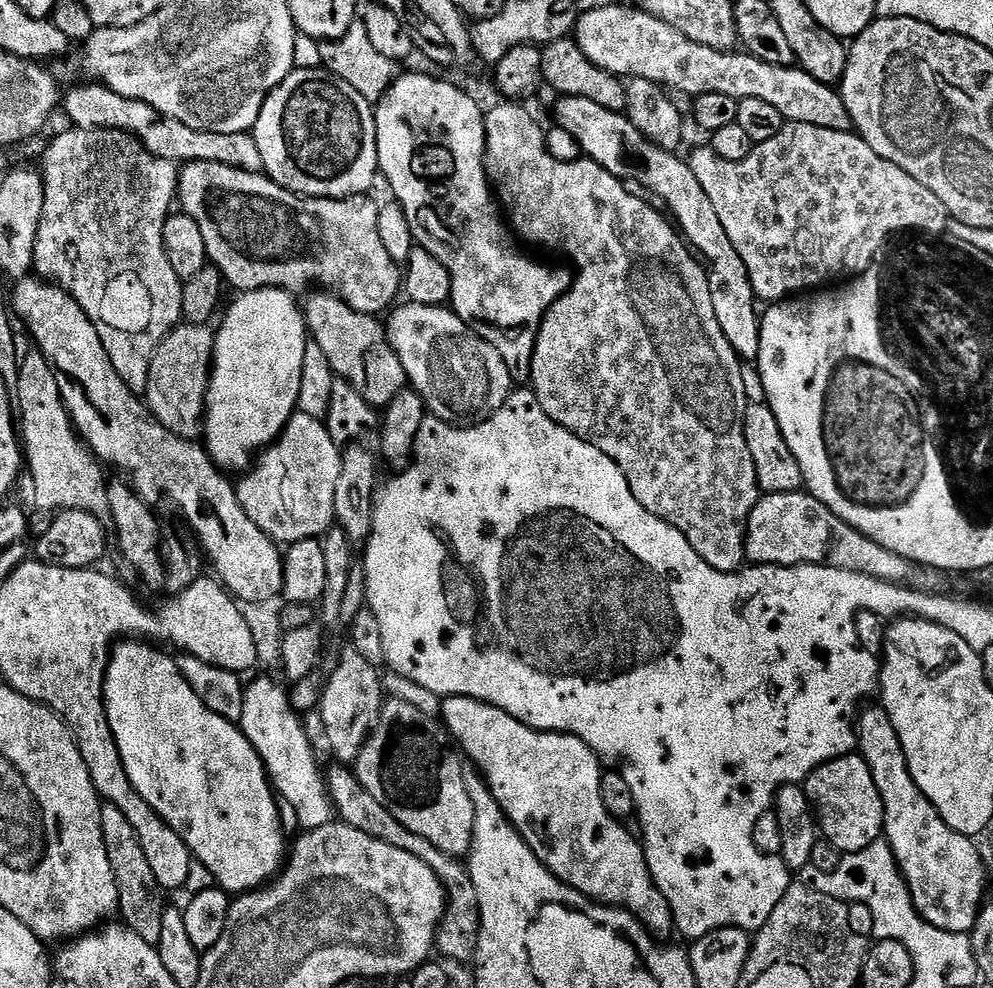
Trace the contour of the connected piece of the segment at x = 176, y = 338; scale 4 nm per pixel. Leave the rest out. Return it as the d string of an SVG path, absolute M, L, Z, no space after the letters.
M182 322L171 329L152 356L144 393L145 404L160 424L184 440L193 441L203 433L205 398L208 396L214 348L213 327Z

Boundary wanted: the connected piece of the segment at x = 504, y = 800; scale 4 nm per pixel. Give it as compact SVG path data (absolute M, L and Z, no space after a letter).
M465 696L443 697L442 724L449 737L458 745L459 751L463 753L465 757L472 759L474 763L476 763L481 775L484 777L485 784L492 790L492 797L500 803L500 808L508 815L508 821L518 829L520 837L530 846L530 850L534 850L534 854L539 860L541 860L563 884L569 884L574 890L578 890L583 896L589 896L591 900L596 901L598 904L608 904L612 908L626 909L630 914L634 914L639 918L641 924L648 929L653 937L668 938L664 936L673 935L672 908L669 906L667 898L662 894L662 890L658 890L658 886L650 874L648 863L644 857L644 845L639 839L626 834L623 823L615 820L606 810L606 806L602 806L602 790L600 789L602 762L596 757L594 750L590 750L590 746L586 742L582 742L582 738L570 736L567 732L540 732L536 728L531 728L522 722L518 722L510 714L506 714L502 710L495 708L493 704L487 704L481 700L466 698Z

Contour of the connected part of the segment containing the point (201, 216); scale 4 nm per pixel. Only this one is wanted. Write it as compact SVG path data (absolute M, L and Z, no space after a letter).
M193 160L185 163L178 172L178 208L185 216L189 216L198 224L198 230L202 232L202 242L206 242L208 259L210 264L218 269L223 276L223 283L230 289L237 288L237 293L257 292L259 288L282 288L285 292L300 294L300 291L307 286L308 280L313 280L316 286L323 291L337 296L346 306L358 310L367 316L376 316L380 312L387 313L393 307L392 299L402 292L402 270L399 263L393 261L385 246L382 244L378 234L377 205L368 204L369 197L347 196L341 200L330 198L318 198L317 196L299 196L282 186L278 186L264 172L247 172L241 168L235 168L229 164L218 162L206 162L205 160Z

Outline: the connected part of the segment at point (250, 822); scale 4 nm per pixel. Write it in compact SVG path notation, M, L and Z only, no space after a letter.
M128 638L117 643L108 658L108 669L104 675L104 705L112 737L118 746L118 754L122 754L122 766L126 766L126 774L130 778L134 790L138 790L138 794L142 794L142 798L146 798L150 807L172 827L174 834L178 834L178 838L182 838L182 842L186 842L188 851L192 853L192 859L206 866L211 879L223 891L229 894L253 892L255 888L262 888L269 883L279 873L286 859L286 844L284 848L286 836L280 824L278 796L269 783L268 774L265 772L265 766L260 760L259 754L239 727L233 721L214 714L214 710L206 707L202 698L198 698L198 694L194 694L192 687L185 682L184 676L180 673L179 663L175 659L171 660L166 653L159 652L159 650L164 651L151 643Z

